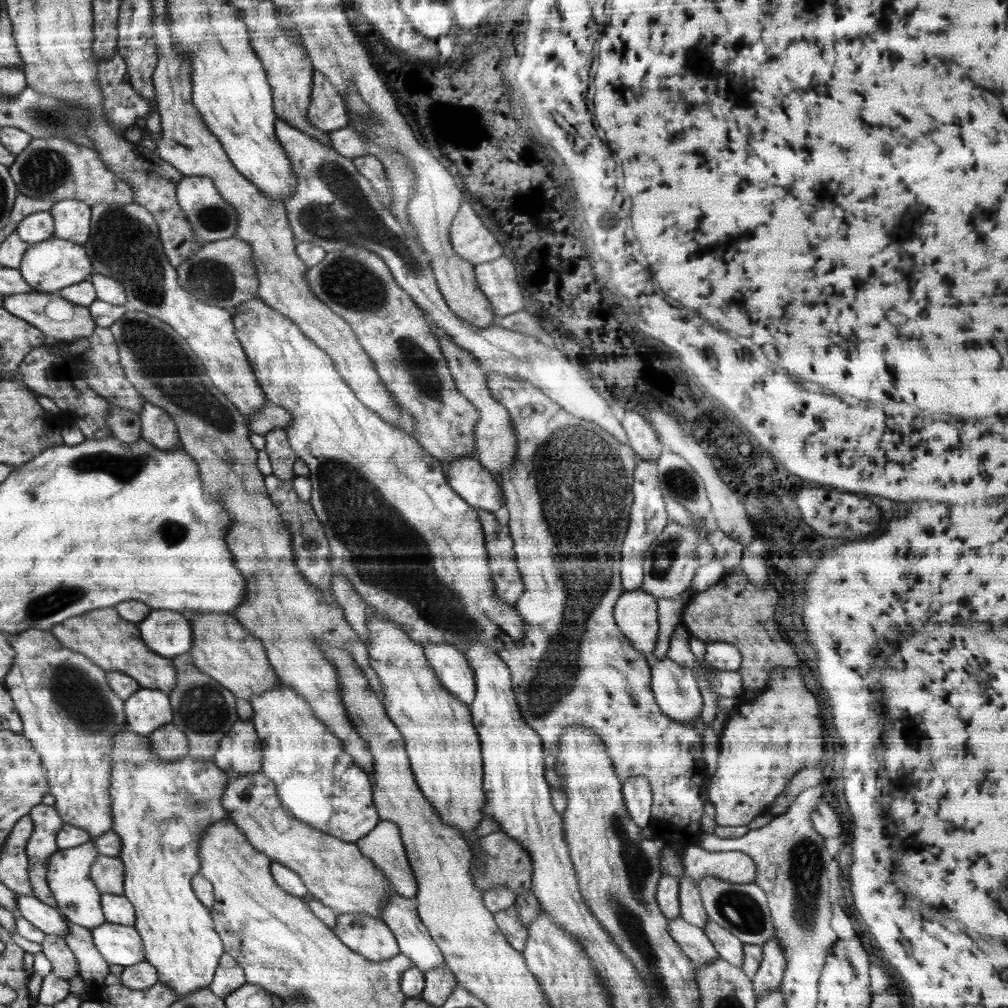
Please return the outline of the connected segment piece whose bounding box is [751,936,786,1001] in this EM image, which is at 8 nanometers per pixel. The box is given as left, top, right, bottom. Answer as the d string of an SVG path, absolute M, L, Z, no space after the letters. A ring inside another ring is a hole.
M776 936L766 940L766 944L762 944L761 947L762 960L754 977L751 978L757 1001L772 990L779 990L786 969L786 958Z

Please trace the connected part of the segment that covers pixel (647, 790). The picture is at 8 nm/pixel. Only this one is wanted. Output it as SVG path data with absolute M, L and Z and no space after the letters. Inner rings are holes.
M636 776L626 780L621 786L625 808L630 819L642 829L649 824L653 792L644 776Z

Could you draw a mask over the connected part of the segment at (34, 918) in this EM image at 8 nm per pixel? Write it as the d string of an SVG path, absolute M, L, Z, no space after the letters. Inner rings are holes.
M18 895L18 916L30 921L36 928L43 930L46 934L56 934L60 938L66 938L68 934L68 921L63 914L47 904L38 897Z

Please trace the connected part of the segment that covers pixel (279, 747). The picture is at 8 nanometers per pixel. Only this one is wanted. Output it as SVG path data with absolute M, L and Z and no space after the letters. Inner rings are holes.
M278 680L274 690L268 690L249 702L252 705L252 723L262 745L261 772L276 786L283 807L297 820L344 842L356 843L356 840L366 836L379 822L372 799L371 780L344 751L337 736L328 732L326 726L314 716L308 702L290 686L284 686L282 680Z

